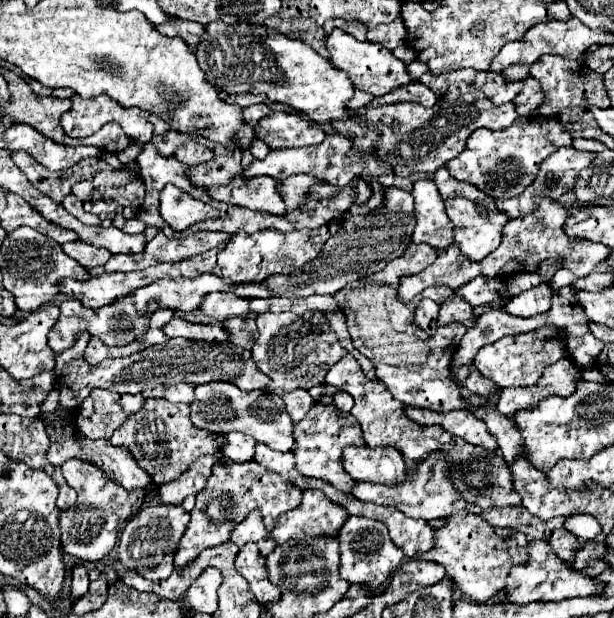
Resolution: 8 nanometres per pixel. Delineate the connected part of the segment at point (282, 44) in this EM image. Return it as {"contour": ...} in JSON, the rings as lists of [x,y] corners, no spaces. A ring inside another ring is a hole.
{"contour":[[[210,23],[210,25],[206,25],[206,35],[204,35],[204,39],[196,45],[196,57],[198,57],[198,65],[204,69],[204,73],[208,75],[208,79],[214,79],[214,83],[216,83],[216,87],[218,87],[220,91],[226,91],[226,93],[246,93],[246,91],[248,91],[248,93],[264,93],[264,95],[268,95],[270,101],[286,103],[286,105],[294,107],[296,111],[306,113],[306,115],[308,115],[312,121],[316,121],[316,123],[332,123],[332,121],[344,121],[344,119],[354,117],[354,115],[350,115],[350,109],[346,107],[346,103],[352,99],[352,93],[354,93],[350,79],[348,79],[342,71],[336,71],[336,69],[334,69],[322,55],[318,55],[312,47],[300,43],[298,39],[296,39],[296,41],[294,41],[294,39],[288,39],[288,37],[280,35],[278,31],[268,31],[268,27],[264,27],[264,25],[252,27],[252,25],[248,25],[248,23],[238,23],[238,25],[228,25],[228,27],[224,27],[224,23]]]}

